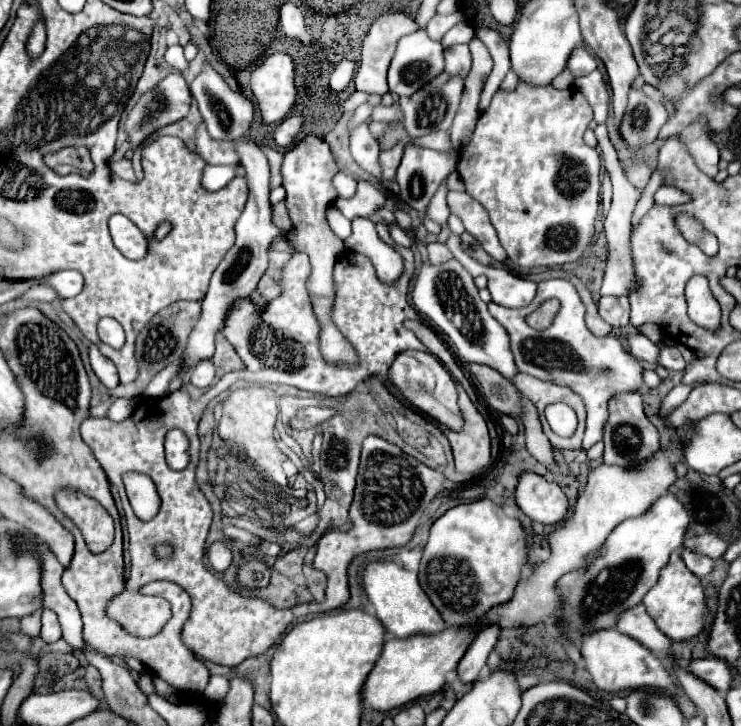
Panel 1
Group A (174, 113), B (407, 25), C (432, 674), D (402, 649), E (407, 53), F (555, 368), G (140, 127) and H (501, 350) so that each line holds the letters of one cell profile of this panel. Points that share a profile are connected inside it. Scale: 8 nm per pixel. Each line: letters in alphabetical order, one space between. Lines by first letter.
A G
B
C D
E
F
H

